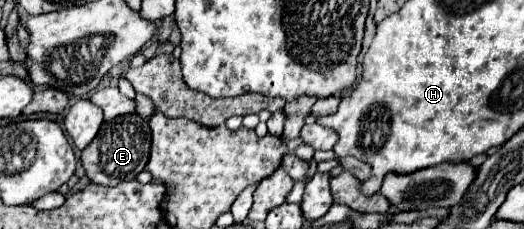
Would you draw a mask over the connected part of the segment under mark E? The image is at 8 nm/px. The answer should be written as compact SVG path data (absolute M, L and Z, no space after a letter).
M136 112L104 122L94 142L90 142L90 146L82 152L80 160L86 176L90 178L90 182L102 186L116 186L124 180L136 178L146 168L146 162L150 158L150 142L150 126Z

